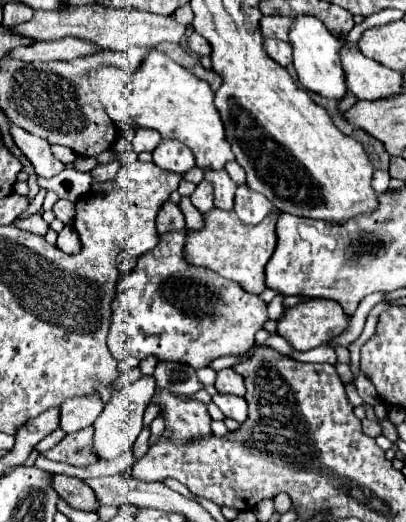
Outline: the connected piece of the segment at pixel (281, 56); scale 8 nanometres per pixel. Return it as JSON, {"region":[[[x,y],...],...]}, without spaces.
{"region":[[[266,39],[264,47],[266,47],[268,55],[270,55],[276,63],[280,63],[282,67],[286,67],[286,65],[292,63],[292,47],[290,47],[290,43],[284,43],[284,41],[280,41],[280,39]]]}

